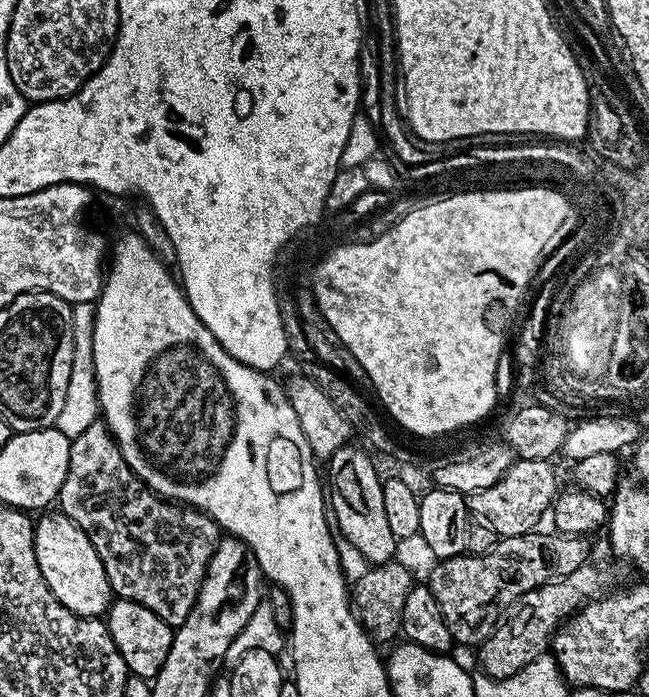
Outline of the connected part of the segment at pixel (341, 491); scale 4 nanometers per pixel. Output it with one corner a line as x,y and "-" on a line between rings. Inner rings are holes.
352,447
339,448
327,461
326,492
330,497
330,512
338,532
340,527
341,534
348,539
347,547
351,551
362,554
369,565
387,564
395,557
392,555
398,541
394,534
390,534
386,512
382,510
382,476
376,473
371,458
362,449

